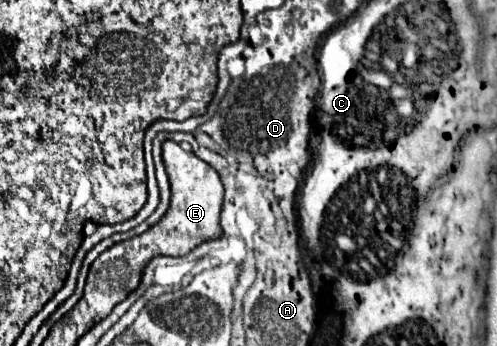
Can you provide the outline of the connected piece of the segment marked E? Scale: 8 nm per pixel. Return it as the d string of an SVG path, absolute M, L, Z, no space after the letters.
M170 139L162 143L162 159L170 181L170 207L154 227L150 227L138 237L114 243L110 249L100 253L90 265L84 295L74 305L80 307L80 317L88 321L88 329L96 325L96 321L102 321L114 309L114 305L124 301L138 287L142 269L152 257L186 255L196 245L222 237L218 219L222 211L224 189L218 173L208 163L198 159L192 151L184 151L178 143Z

